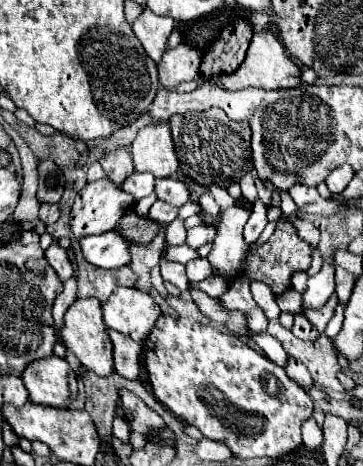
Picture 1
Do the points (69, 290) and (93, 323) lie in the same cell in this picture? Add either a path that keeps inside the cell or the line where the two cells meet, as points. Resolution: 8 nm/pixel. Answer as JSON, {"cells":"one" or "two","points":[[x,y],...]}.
{"cells":"two","points":[[64,345],[64,340],[60,337],[60,329],[64,324],[65,312],[76,299]]}

